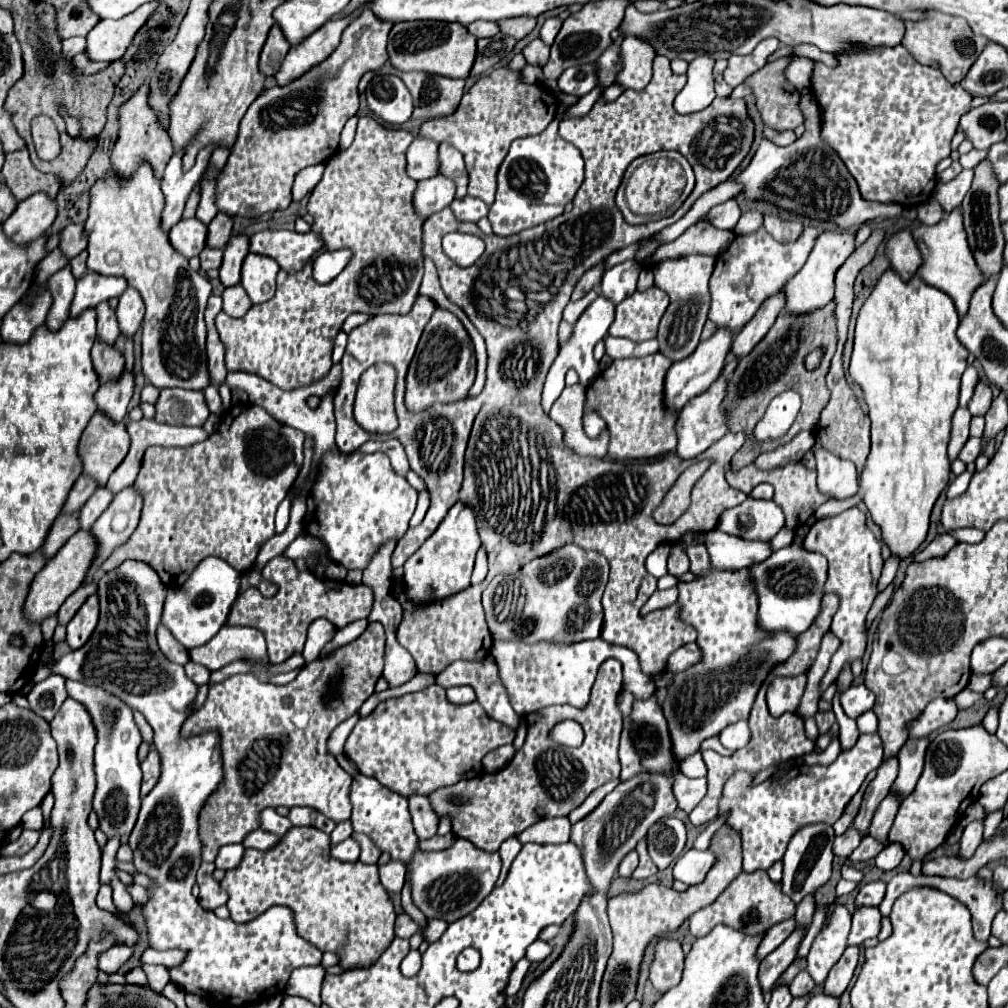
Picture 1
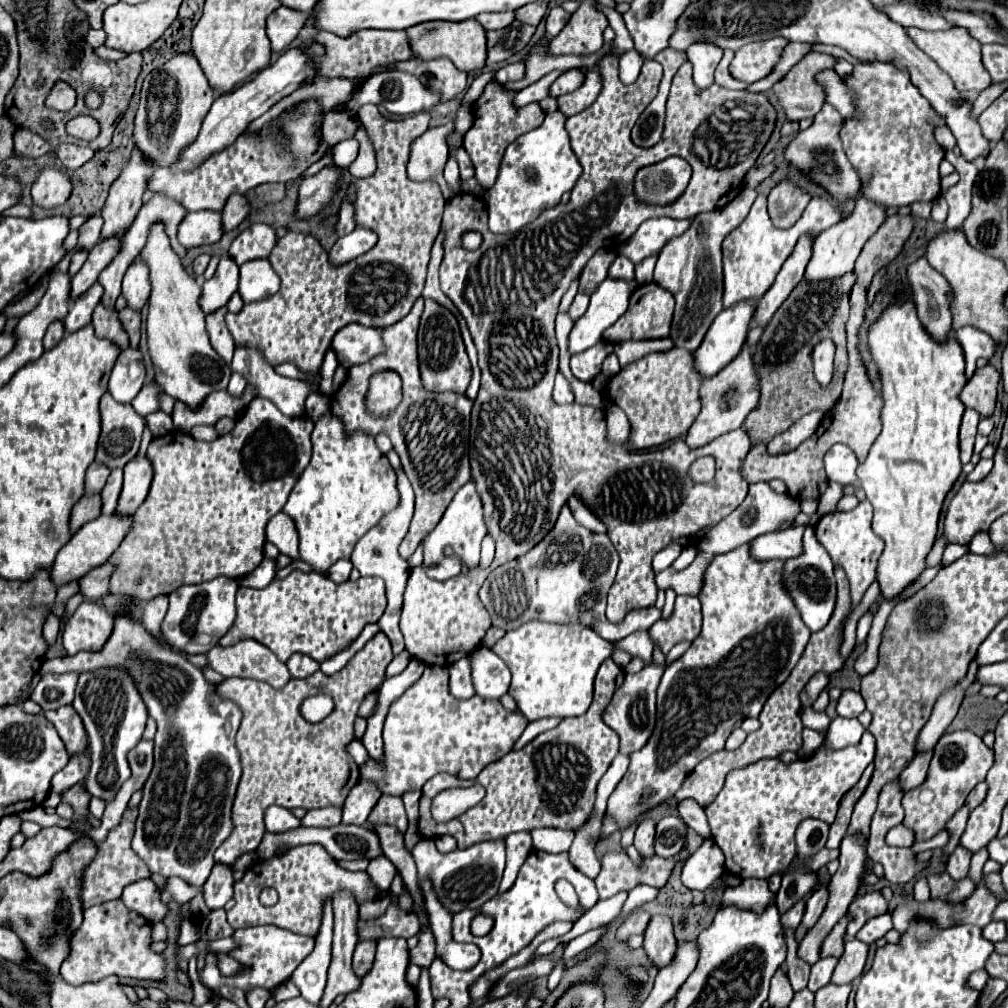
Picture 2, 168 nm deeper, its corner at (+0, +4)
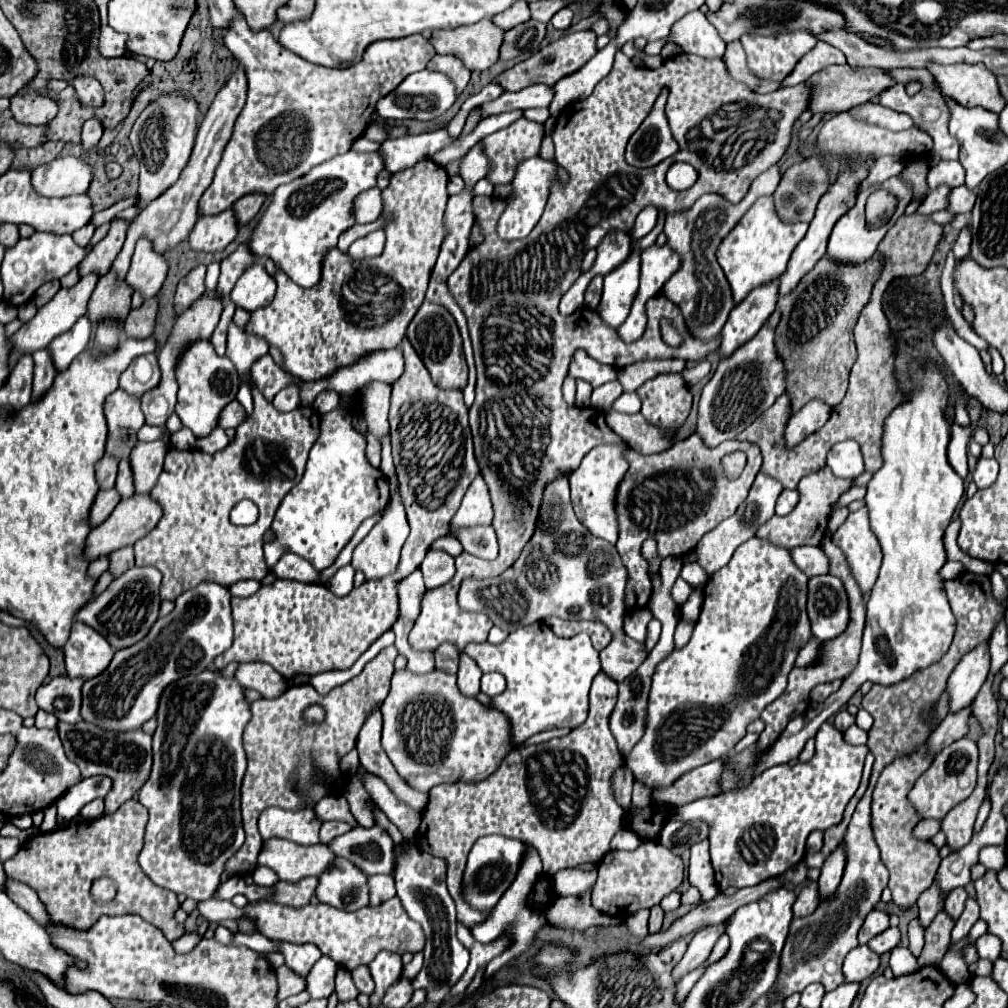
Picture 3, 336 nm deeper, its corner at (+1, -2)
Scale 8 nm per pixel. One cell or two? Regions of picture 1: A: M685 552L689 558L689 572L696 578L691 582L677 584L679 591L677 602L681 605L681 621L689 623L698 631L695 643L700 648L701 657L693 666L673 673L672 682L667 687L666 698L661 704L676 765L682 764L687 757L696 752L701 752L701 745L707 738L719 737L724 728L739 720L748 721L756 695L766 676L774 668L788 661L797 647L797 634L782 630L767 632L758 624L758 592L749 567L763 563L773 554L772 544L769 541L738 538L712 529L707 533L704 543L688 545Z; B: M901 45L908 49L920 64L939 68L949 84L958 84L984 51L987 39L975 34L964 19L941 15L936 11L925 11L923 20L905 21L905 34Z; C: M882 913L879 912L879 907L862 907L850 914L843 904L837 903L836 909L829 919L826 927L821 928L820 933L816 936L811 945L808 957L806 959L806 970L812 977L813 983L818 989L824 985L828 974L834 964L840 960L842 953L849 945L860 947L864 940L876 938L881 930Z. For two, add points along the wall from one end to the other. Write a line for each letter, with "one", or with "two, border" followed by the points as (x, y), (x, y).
A: two, border (704, 542), (709, 554), (710, 563), (714, 567), (727, 569), (743, 567), (748, 569)
B: one
C: two, border (851, 914), (850, 929), (847, 936), (849, 944)

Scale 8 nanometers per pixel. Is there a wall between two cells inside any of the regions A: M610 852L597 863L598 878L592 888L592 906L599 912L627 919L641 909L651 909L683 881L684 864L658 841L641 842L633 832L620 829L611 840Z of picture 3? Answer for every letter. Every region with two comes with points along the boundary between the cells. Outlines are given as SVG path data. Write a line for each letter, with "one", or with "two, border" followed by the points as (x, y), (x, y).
A: two, border (641, 843), (629, 851), (625, 849), (612, 850)

